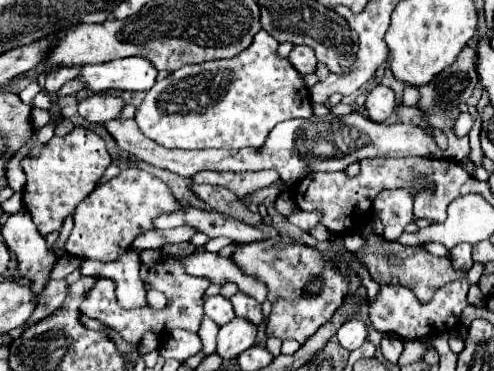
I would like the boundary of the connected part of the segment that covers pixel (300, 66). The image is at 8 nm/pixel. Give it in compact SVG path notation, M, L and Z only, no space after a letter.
M294 46L292 52L288 54L288 60L292 62L292 66L302 72L302 74L310 74L316 70L316 54L312 54L310 46Z

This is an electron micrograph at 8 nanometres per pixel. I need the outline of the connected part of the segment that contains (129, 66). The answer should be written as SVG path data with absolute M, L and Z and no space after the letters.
M142 56L136 58L122 58L114 62L104 62L100 66L84 66L80 78L88 84L90 92L106 92L106 90L150 90L156 82L158 70Z

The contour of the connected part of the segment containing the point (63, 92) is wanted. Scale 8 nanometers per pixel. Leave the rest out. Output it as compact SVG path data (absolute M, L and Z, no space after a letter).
M75 78L68 81L60 90L57 91L58 97L65 97L68 95L76 94L78 91L85 88L85 84L79 79Z

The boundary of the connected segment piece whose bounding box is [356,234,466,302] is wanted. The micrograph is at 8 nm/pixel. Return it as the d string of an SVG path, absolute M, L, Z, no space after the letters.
M368 234L368 236L364 236L364 240L366 240L366 246L360 252L356 252L356 256L368 268L374 282L404 286L404 288L412 290L420 302L430 302L436 288L466 275L466 273L458 273L454 270L451 258L448 256L436 258L430 252L426 252L422 246L402 246L398 242L386 242L376 234Z

